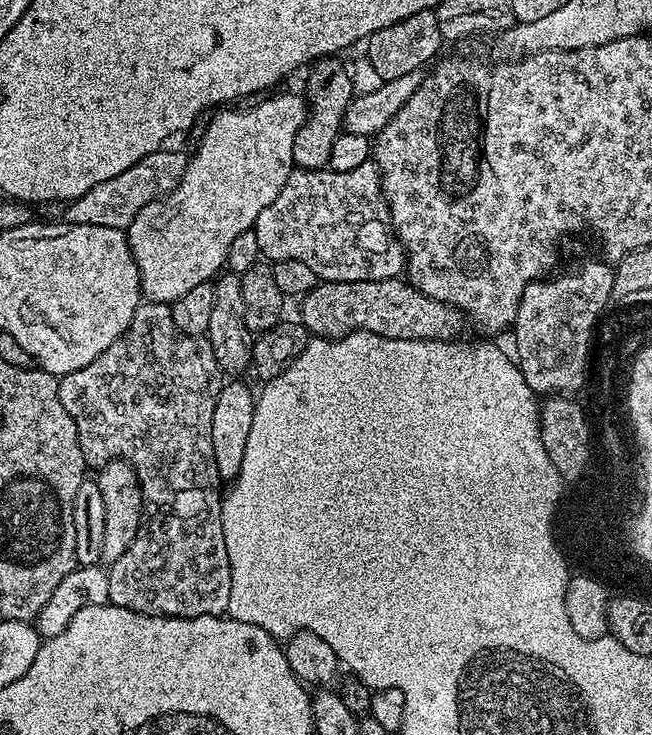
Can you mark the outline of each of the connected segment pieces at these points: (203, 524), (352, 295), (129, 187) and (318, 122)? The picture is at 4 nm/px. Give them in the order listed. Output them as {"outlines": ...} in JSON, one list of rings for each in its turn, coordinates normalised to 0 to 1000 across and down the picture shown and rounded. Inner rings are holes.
{"outlines":[[[[202,435],[202,442],[169,472],[156,476],[156,482],[150,482],[150,487],[144,487],[144,493],[138,493],[138,498],[126,498],[126,503],[113,503],[107,509],[90,513],[95,552],[101,552],[107,569],[113,569],[117,576],[130,633],[141,634],[141,631],[147,631],[146,634],[158,634],[172,626],[196,626],[206,634],[206,639],[215,652],[222,703],[215,713],[215,720],[206,732],[206,737],[199,737],[193,754],[187,754],[187,759],[170,763],[169,771],[164,774],[166,816],[173,822],[179,822],[183,827],[198,827],[225,838],[271,838],[273,841],[291,841],[293,844],[305,838],[340,838],[348,834],[353,824],[353,759],[347,754],[347,732],[340,721],[340,664],[337,669],[340,654],[334,645],[334,629],[328,629],[328,601],[322,601],[322,573],[328,570],[328,551],[334,548],[340,507],[334,493],[328,487],[328,476],[322,471],[319,461],[313,457],[293,457],[281,452],[276,463],[279,463],[279,468],[285,473],[279,473],[279,476],[298,479],[298,493],[282,495],[285,501],[279,506],[279,509],[288,512],[288,522],[267,522],[267,514],[261,517],[261,525],[245,522],[248,517],[239,517],[239,520],[230,517],[227,520],[227,512],[233,512],[233,506],[221,509],[221,503],[212,501],[212,495],[218,495],[218,490],[206,487],[206,482],[209,482],[206,473],[218,471],[218,465],[212,465],[212,454],[218,457],[218,452],[221,452],[221,449],[212,449],[215,446],[212,438],[215,435]]],[[[624,380],[563,381],[561,384],[508,384],[486,385],[480,397],[471,397],[459,410],[460,430],[468,446],[480,459],[500,463],[520,463],[523,457],[535,457],[540,452],[572,452],[583,460],[606,463],[699,463],[704,452],[715,442],[715,431],[696,416],[684,411],[672,411],[653,400],[643,397]]],[[[247,204],[236,210],[224,210],[199,231],[187,231],[175,242],[163,242],[163,248],[150,248],[150,253],[138,253],[132,264],[126,264],[118,272],[103,273],[97,298],[106,305],[124,305],[126,307],[169,307],[193,313],[199,302],[230,275],[245,272],[258,267],[275,253],[288,230],[291,212],[282,207],[256,207]]],[[[492,79],[471,94],[472,125],[469,141],[475,151],[471,154],[466,170],[451,182],[448,200],[448,222],[456,229],[488,231],[503,229],[506,203],[512,199],[512,188],[518,188],[525,178],[528,151],[543,129],[540,124],[540,105],[535,94],[520,87],[515,79]]]]}

